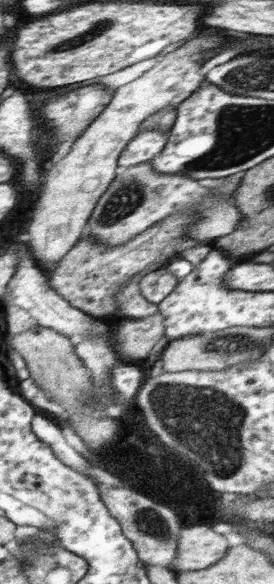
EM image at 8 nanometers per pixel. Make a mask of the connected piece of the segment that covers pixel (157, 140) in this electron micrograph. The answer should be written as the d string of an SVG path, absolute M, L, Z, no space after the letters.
M157 127L140 131L136 138L124 148L119 165L133 167L133 165L139 165L139 163L153 159L160 155L160 152L167 146L168 138L169 131L161 131Z

